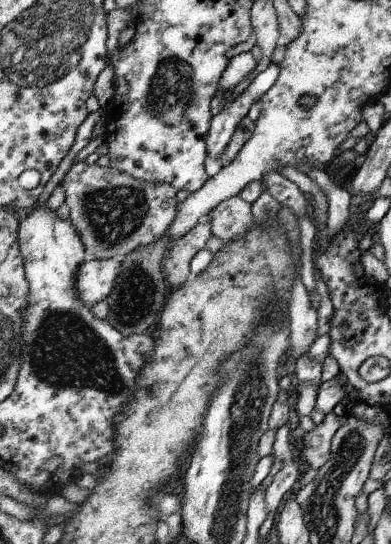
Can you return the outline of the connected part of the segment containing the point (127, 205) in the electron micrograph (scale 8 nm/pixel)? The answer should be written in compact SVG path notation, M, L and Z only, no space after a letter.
M75 163L60 184L69 206L68 219L95 259L121 258L138 247L151 245L168 231L177 213L178 189L173 185L137 181L109 166Z

